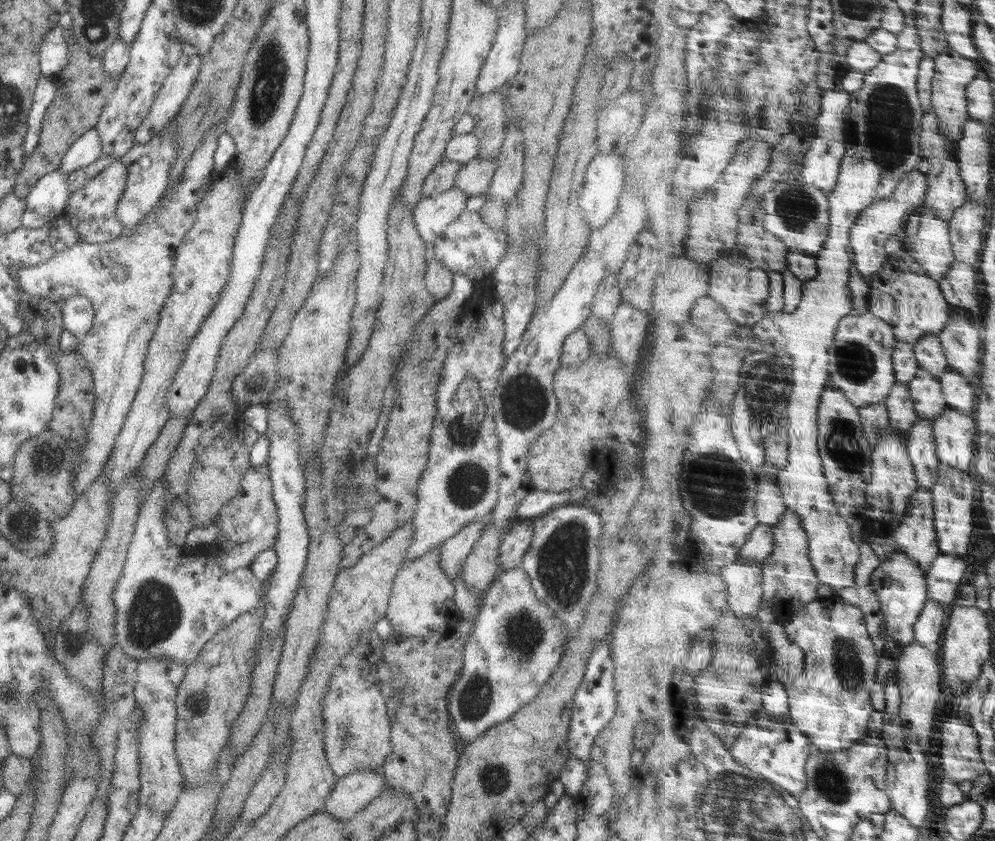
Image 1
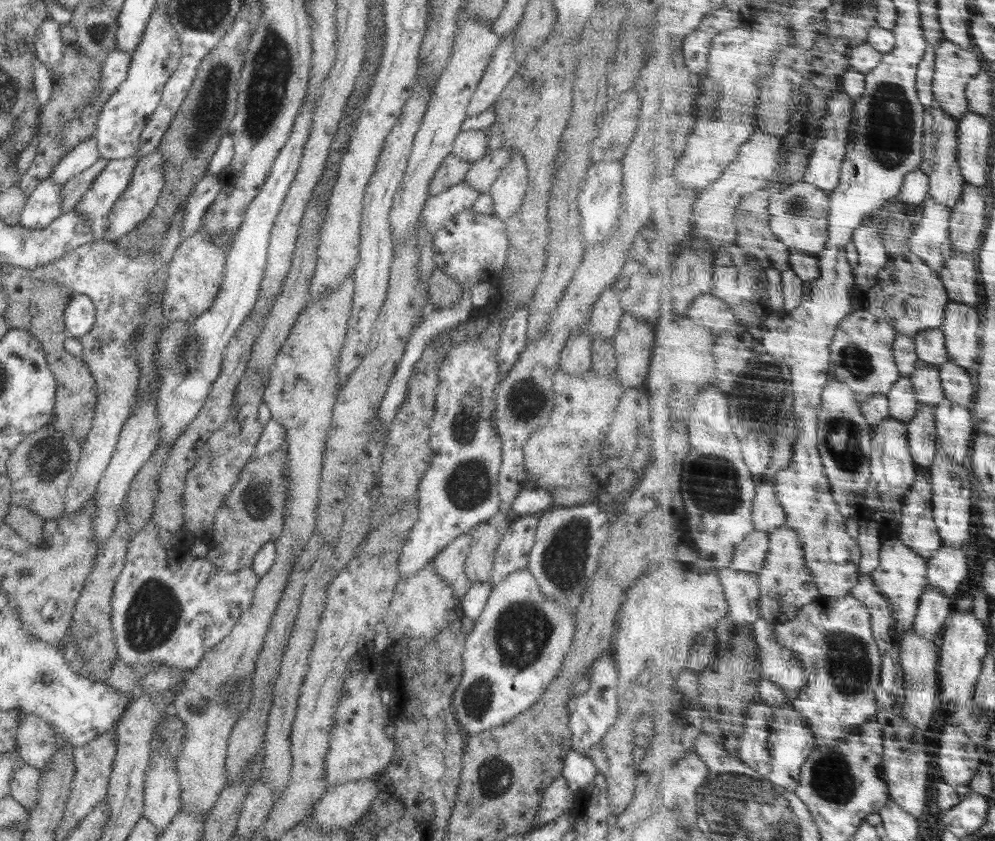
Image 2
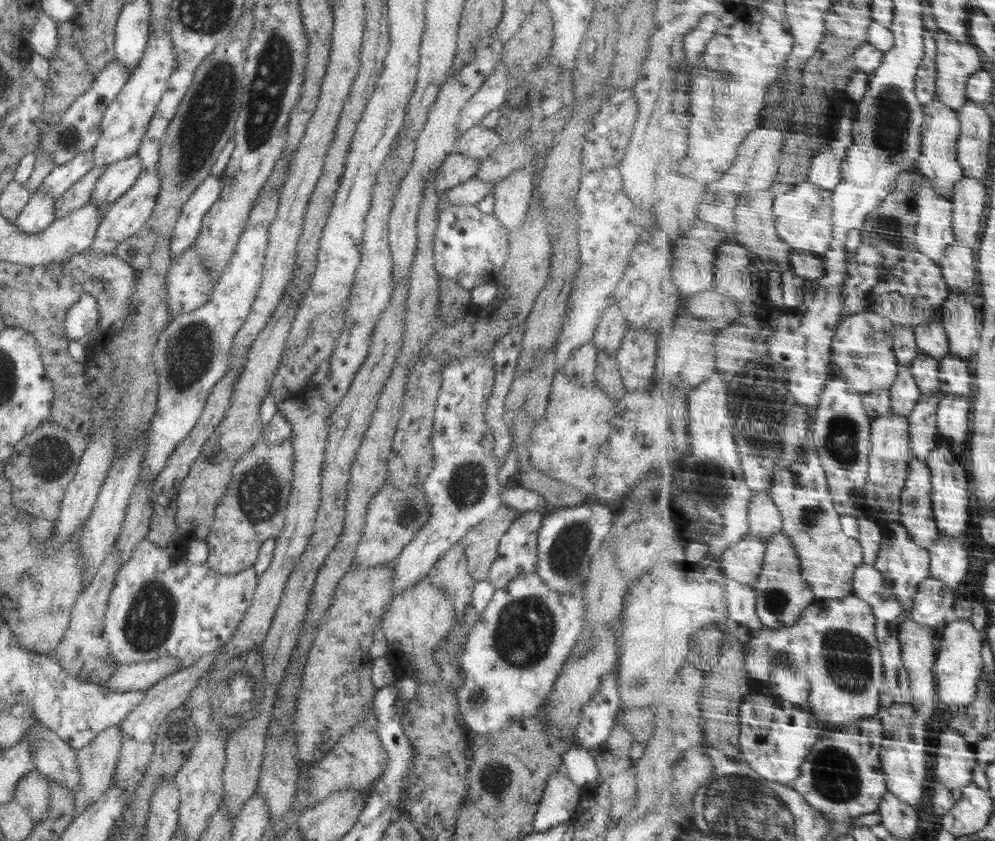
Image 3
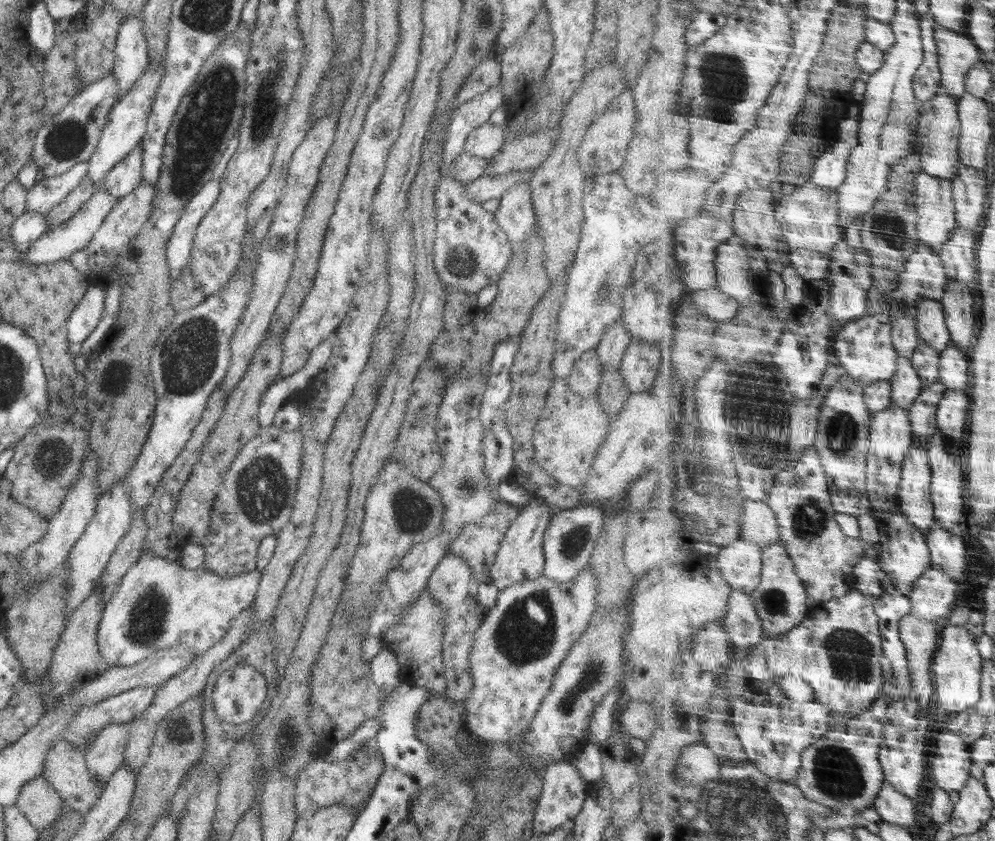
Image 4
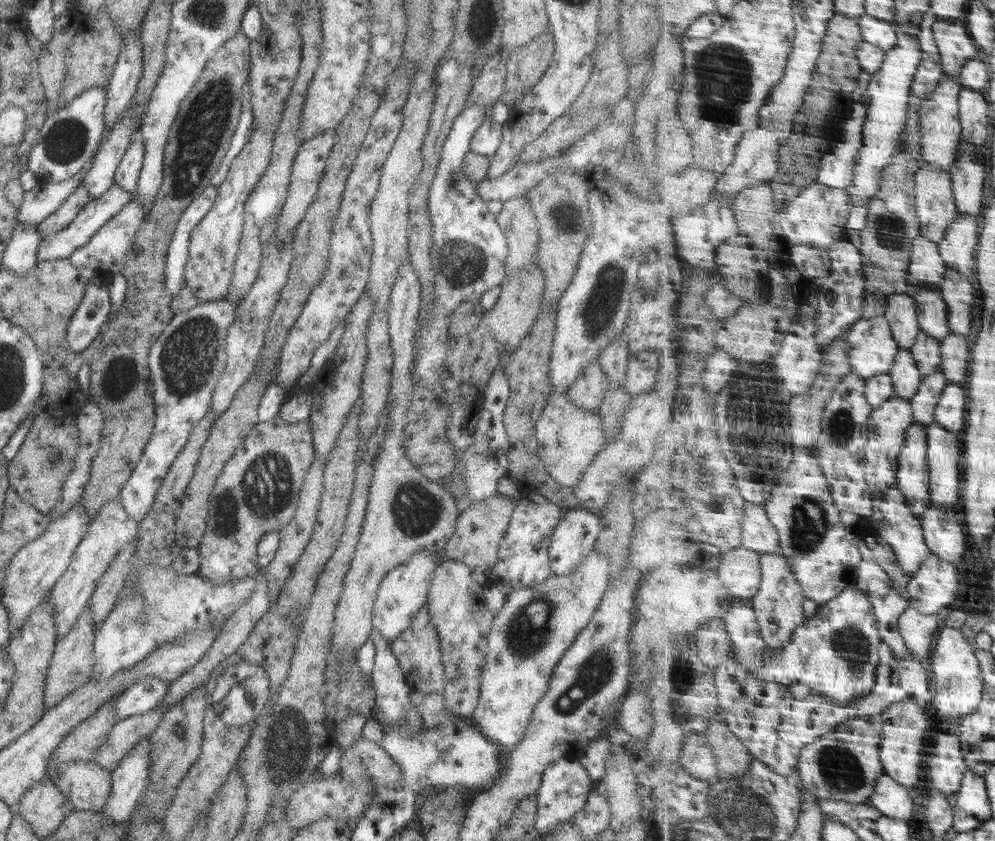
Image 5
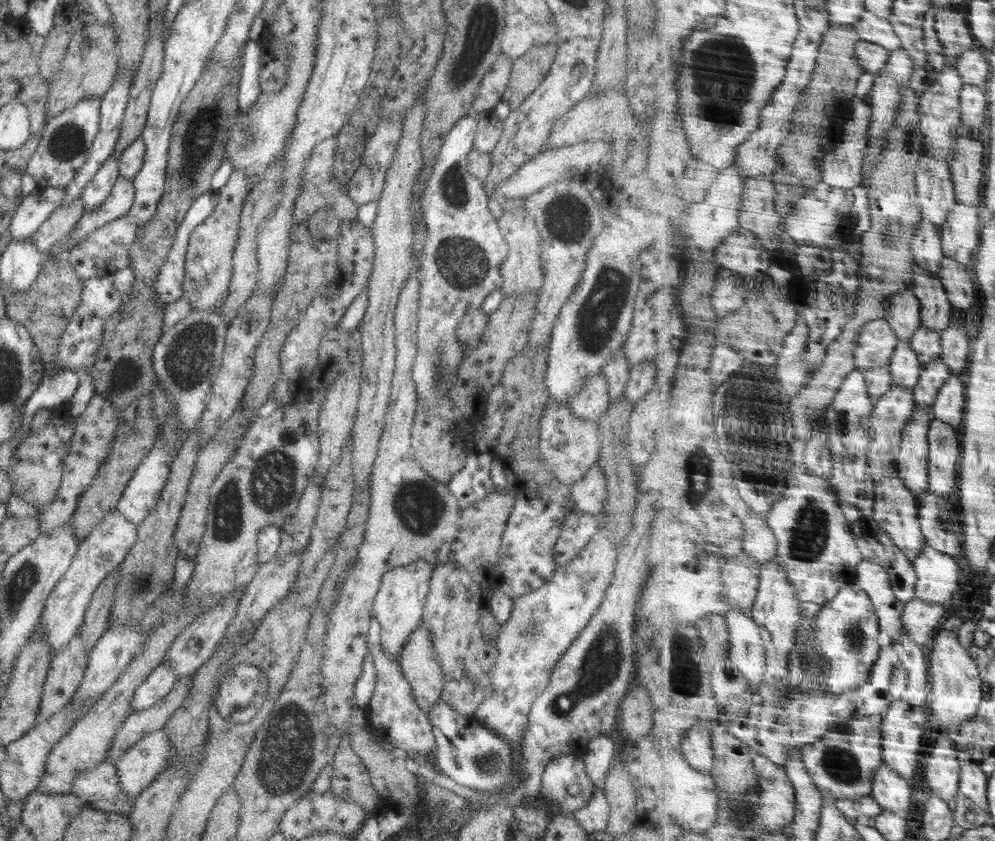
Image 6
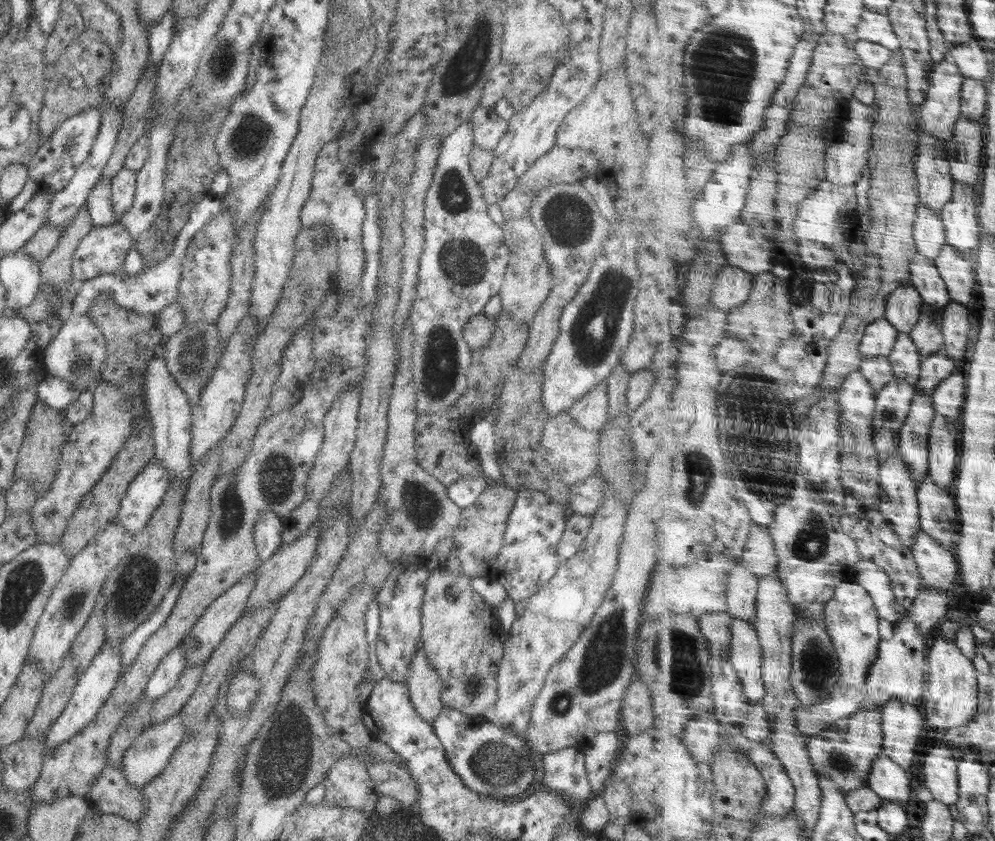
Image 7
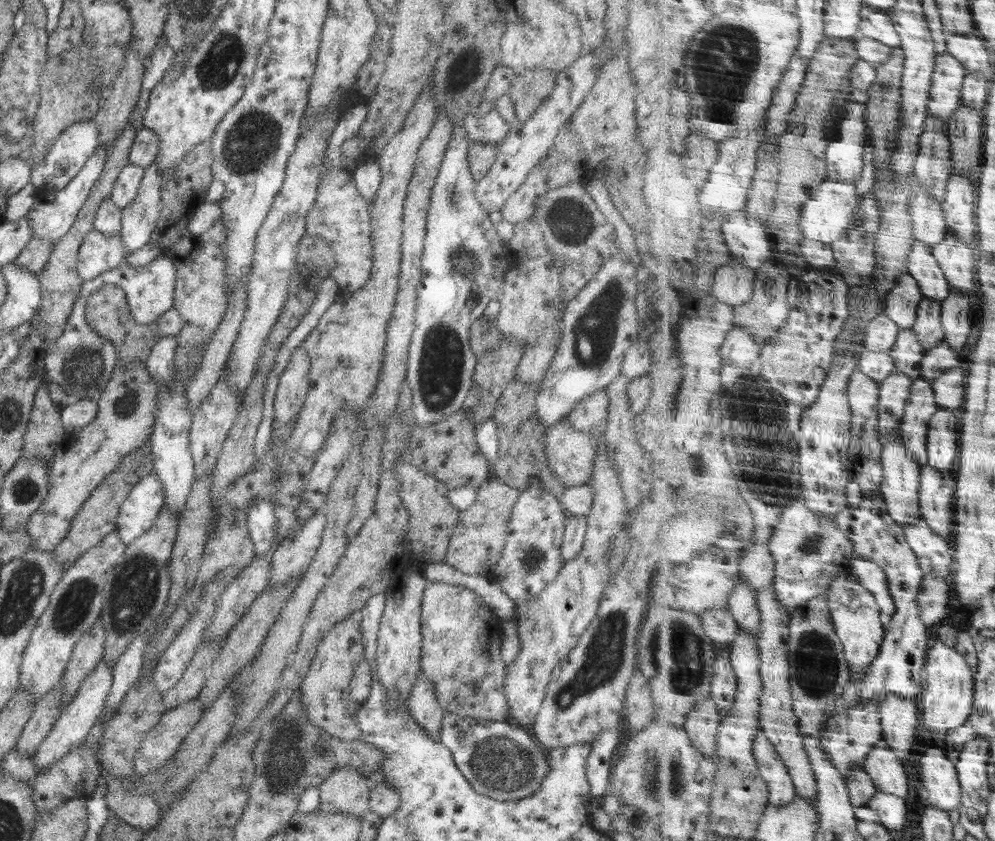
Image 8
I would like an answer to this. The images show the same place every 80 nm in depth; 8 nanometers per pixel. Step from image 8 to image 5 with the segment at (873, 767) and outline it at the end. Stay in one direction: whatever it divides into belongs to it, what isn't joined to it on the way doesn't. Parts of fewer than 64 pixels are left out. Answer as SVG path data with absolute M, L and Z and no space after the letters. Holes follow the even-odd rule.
M887 773L879 780L877 793L871 802L885 816L900 820L910 820L914 816L914 798L910 794L910 788L900 784Z

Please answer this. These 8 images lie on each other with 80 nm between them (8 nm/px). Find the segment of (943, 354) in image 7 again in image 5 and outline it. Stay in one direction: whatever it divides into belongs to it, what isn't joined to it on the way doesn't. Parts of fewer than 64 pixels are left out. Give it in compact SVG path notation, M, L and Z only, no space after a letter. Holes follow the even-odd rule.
M943 369L925 377L920 392L911 399L915 410L913 416L915 422L928 426L928 428L937 422L935 412L948 385L949 382Z

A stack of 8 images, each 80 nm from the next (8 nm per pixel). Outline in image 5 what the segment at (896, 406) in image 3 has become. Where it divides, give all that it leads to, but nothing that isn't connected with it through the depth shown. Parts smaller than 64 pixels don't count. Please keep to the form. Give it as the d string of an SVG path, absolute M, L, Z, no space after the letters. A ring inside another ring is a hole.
M902 348L897 358L897 364L891 372L897 396L913 399L920 392L925 379L917 358L911 349Z

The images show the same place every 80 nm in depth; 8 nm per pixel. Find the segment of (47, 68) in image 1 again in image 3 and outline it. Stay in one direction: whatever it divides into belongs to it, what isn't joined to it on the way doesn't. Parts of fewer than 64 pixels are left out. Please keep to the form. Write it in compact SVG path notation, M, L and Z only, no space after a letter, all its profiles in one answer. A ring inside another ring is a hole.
M38 13L38 21L27 40L28 49L48 60L54 58L58 49L57 26L50 16Z

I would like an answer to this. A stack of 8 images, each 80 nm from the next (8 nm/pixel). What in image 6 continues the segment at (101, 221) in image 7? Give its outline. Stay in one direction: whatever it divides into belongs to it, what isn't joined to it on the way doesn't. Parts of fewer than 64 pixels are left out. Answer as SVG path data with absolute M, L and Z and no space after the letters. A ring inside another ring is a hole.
M108 155L94 178L88 181L88 185L84 187L81 194L85 212L96 210L108 198L116 179L119 177L118 163L114 155Z

